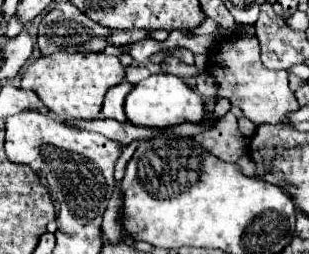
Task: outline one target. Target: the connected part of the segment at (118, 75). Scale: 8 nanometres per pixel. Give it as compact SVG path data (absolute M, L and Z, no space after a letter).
M57 51L39 57L21 75L21 89L31 89L43 105L63 119L97 119L105 91L125 79L119 57L105 53L67 53Z

